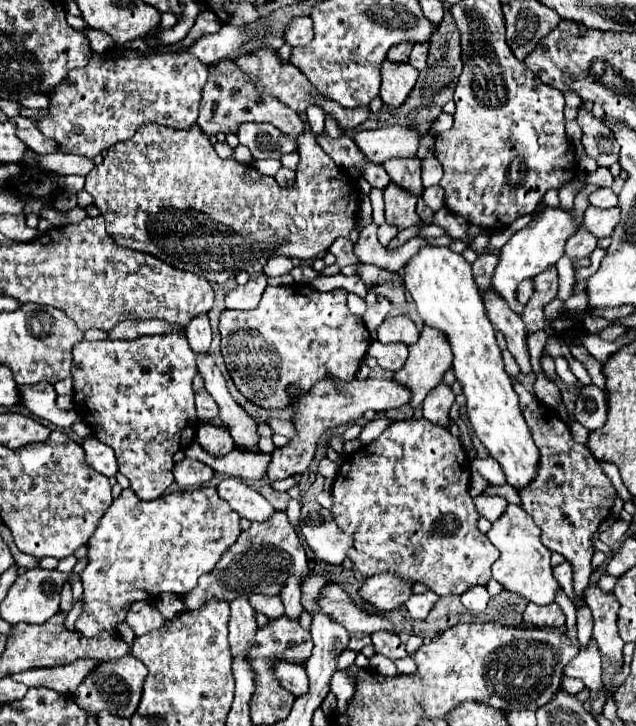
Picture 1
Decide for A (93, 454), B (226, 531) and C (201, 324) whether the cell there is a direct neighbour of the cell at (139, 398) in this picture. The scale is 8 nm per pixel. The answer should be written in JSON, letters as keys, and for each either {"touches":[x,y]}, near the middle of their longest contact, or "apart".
{"A":{"touches":[110,447]},"B":{"touches":[145,499]},"C":{"touches":[188,344]}}

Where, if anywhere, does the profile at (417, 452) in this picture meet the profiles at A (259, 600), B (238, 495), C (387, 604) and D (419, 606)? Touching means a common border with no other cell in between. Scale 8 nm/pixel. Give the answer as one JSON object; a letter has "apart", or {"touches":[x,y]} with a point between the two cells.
{"A":"apart","B":"apart","C":{"touches":[391,572]},"D":{"touches":[434,592]}}

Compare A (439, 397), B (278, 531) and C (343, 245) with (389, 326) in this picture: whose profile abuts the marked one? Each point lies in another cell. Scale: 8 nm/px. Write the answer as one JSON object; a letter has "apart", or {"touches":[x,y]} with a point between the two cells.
{"A":"apart","B":"apart","C":"apart"}

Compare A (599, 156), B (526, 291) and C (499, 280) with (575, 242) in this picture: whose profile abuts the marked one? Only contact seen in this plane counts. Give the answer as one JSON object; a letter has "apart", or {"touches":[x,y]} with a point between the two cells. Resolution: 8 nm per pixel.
{"A":"apart","B":"apart","C":{"touches":[568,238]}}

